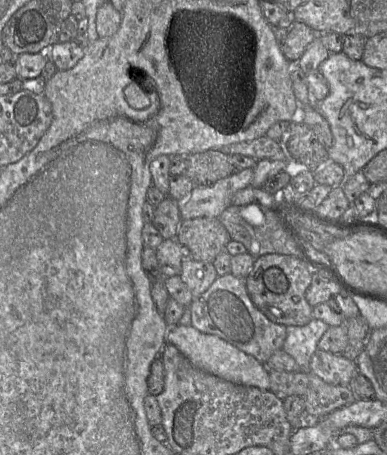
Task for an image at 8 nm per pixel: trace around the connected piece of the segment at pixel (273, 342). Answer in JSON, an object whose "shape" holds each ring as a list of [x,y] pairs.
{"shape":[[[231,273],[217,276],[204,293],[193,298],[189,310],[191,326],[225,340],[264,365],[275,351],[282,348],[286,338],[286,326],[271,322],[251,301],[245,279]]]}

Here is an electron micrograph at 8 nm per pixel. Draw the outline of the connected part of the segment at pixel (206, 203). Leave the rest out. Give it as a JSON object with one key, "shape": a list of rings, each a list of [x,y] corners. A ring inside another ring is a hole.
{"shape":[[[253,168],[236,169],[212,185],[194,186],[189,197],[180,203],[181,219],[218,218],[231,205],[233,195],[251,184],[252,177]]]}

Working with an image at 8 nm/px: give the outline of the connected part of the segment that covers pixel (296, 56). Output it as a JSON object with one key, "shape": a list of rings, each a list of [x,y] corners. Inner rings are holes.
{"shape":[[[293,19],[287,26],[275,27],[274,34],[286,59],[296,63],[318,35],[306,24]]]}

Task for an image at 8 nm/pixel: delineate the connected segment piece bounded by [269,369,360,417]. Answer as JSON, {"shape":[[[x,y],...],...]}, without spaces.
{"shape":[[[269,369],[269,390],[280,399],[290,395],[304,400],[310,417],[325,417],[330,412],[350,405],[357,399],[349,386],[331,385],[311,372],[287,372]]]}

